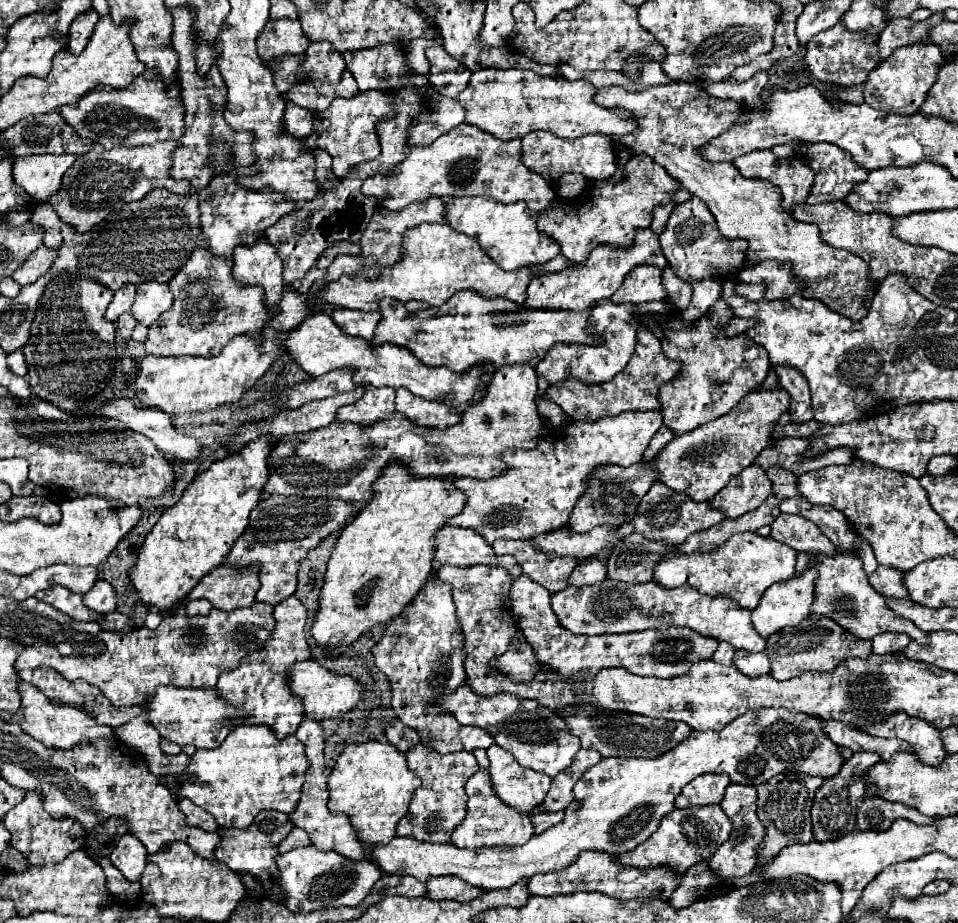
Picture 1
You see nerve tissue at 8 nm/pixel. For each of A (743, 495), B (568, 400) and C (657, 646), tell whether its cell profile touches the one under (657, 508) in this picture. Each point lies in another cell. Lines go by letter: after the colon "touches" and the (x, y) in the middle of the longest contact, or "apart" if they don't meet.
A: touches (718, 508)
B: apart
C: apart

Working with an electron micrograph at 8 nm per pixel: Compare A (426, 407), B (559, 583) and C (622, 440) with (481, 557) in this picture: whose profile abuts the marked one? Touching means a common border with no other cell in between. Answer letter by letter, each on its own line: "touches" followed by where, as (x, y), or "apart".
A: apart
B: touches (509, 555)
C: touches (472, 530)

